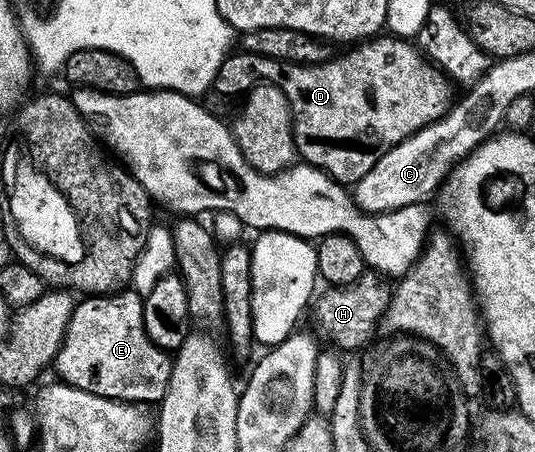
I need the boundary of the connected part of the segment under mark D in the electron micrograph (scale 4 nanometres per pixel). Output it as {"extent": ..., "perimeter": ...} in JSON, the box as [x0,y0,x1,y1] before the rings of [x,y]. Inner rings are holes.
{"extent":[213,34,453,186],"perimeter":[[[383,34],[352,48],[355,48],[352,52],[336,55],[323,64],[280,63],[256,53],[235,50],[224,56],[213,88],[223,96],[242,97],[260,82],[277,85],[291,107],[291,133],[295,135],[296,153],[336,182],[354,186],[358,180],[365,178],[365,174],[369,174],[369,170],[373,170],[385,153],[393,150],[393,146],[451,111],[453,84],[414,43],[398,36]]]}

